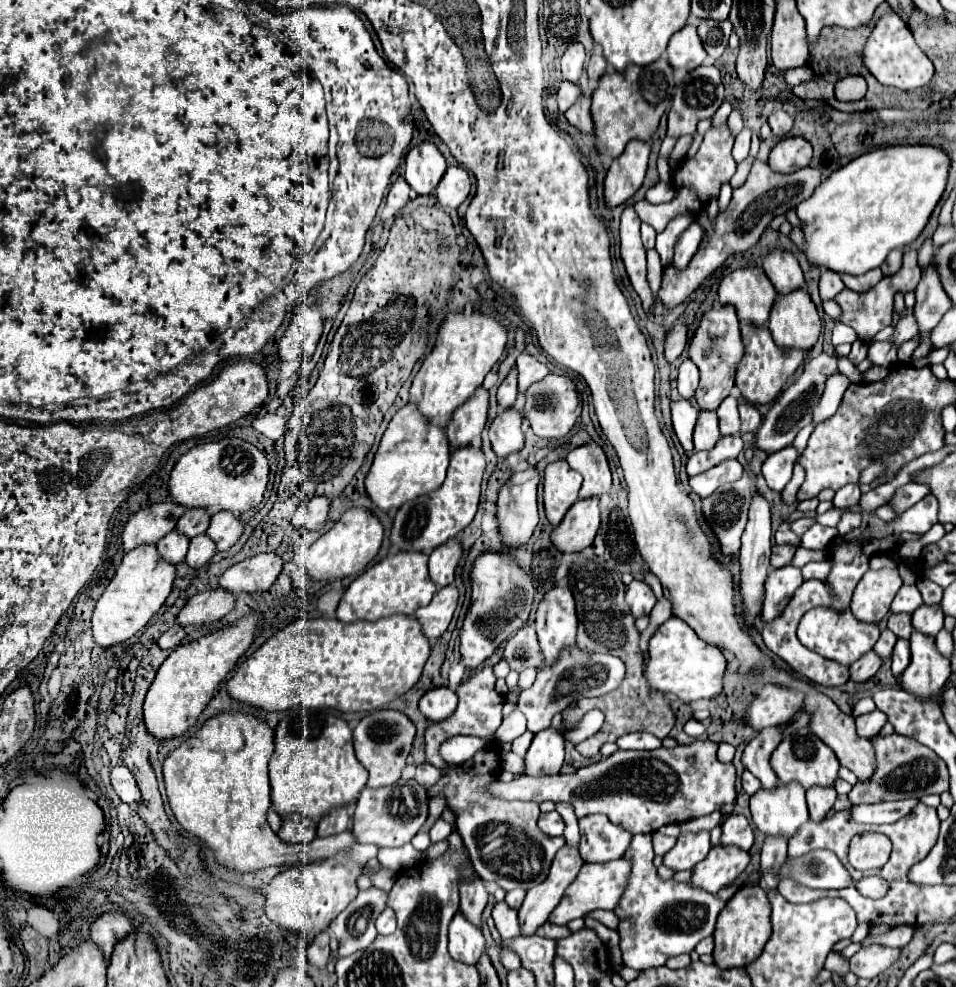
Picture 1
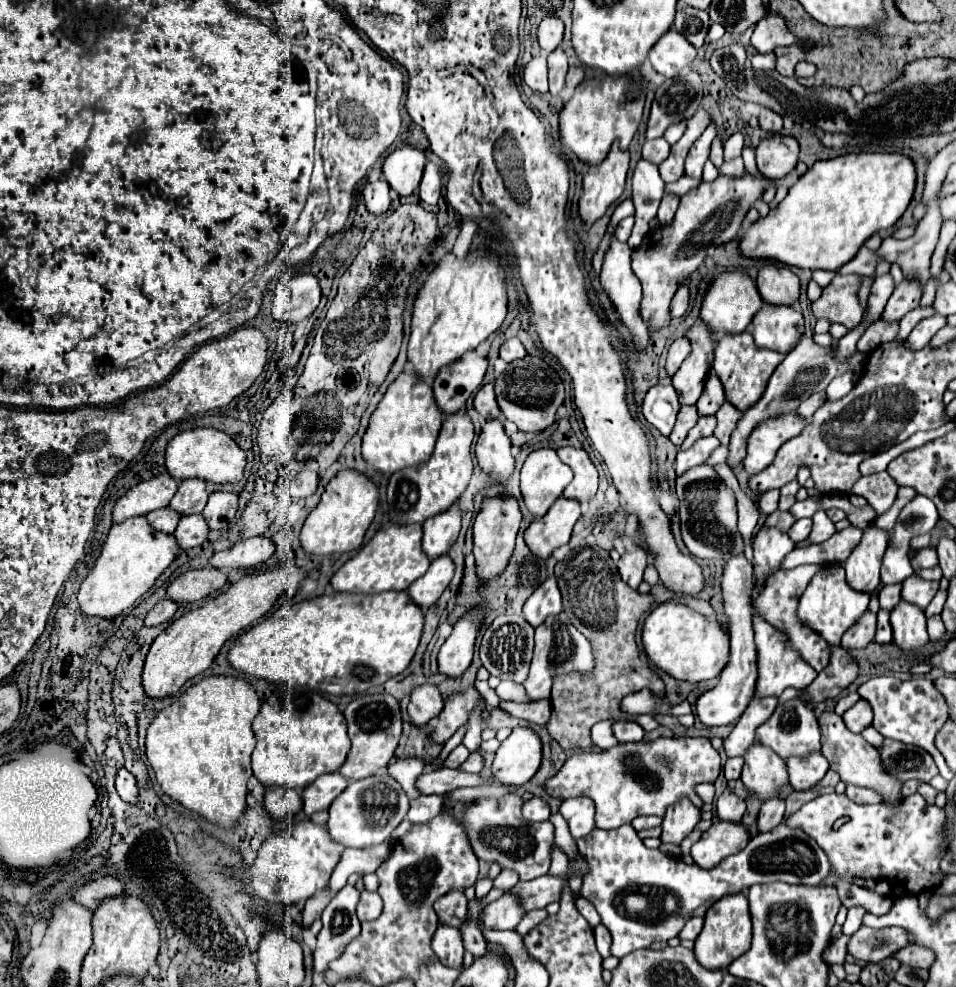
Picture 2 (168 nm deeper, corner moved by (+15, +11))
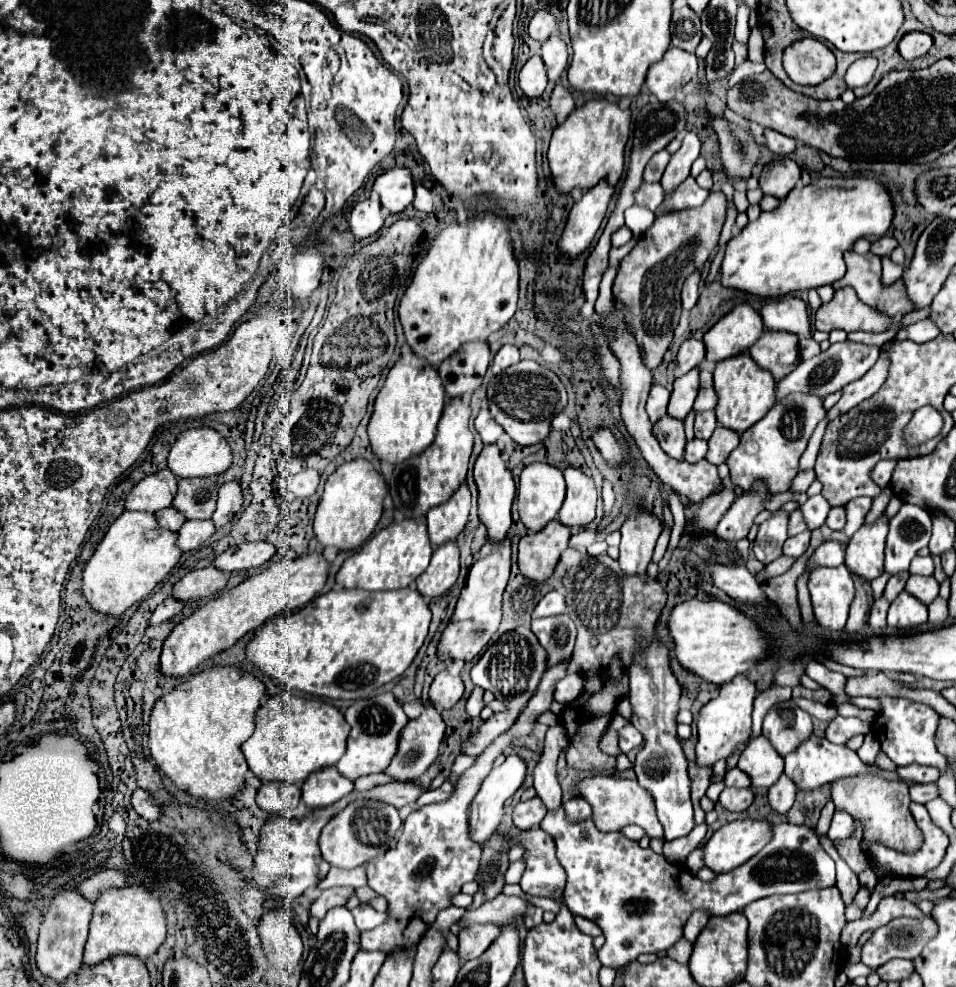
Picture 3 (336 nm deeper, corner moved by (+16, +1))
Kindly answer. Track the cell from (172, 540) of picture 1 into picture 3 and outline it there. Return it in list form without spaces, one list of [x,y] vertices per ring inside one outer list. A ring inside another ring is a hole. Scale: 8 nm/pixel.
[[[168,506],[168,508],[160,510],[160,512],[156,512],[156,518],[158,518],[158,524],[160,524],[162,528],[172,530],[172,532],[178,532],[180,526],[186,522],[184,514],[178,512],[174,506]]]

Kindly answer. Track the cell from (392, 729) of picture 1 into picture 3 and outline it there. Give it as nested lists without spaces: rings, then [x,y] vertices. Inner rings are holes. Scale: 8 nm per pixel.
[[[384,692],[384,694],[378,694],[374,698],[356,700],[346,710],[344,716],[346,716],[348,724],[352,726],[352,732],[348,736],[348,748],[346,748],[344,756],[340,758],[340,762],[336,764],[340,774],[344,774],[350,780],[356,780],[356,778],[366,776],[366,774],[382,772],[388,766],[388,762],[392,760],[392,756],[396,754],[400,732],[408,722],[408,716],[404,714],[402,706],[394,698],[394,694]]]

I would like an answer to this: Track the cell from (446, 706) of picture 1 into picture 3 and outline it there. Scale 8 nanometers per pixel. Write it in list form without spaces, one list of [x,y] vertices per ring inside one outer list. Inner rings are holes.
[[[426,704],[424,712],[416,720],[410,720],[404,726],[402,736],[400,736],[400,744],[398,744],[398,750],[392,756],[392,760],[390,760],[390,764],[388,764],[388,768],[384,772],[388,776],[392,776],[396,782],[412,782],[412,780],[420,778],[436,762],[436,758],[440,756],[442,738],[444,738],[442,716],[438,714],[438,710],[432,704]]]

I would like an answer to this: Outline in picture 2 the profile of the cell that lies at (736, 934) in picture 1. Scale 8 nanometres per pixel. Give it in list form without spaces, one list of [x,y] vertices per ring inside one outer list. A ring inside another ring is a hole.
[[[743,892],[723,896],[713,904],[715,912],[705,914],[705,926],[695,940],[695,956],[705,968],[727,968],[735,958],[745,954],[751,946],[751,912]]]

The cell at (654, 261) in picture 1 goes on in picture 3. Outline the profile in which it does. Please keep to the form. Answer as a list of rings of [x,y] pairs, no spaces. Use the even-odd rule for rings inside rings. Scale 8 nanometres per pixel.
[[[644,182],[636,192],[636,204],[644,204],[650,210],[656,210],[664,200],[664,190],[658,182]]]

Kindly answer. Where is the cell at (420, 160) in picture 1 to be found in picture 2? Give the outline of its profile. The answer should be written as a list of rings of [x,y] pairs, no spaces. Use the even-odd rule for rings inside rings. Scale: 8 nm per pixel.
[[[405,144],[395,148],[383,162],[383,174],[389,186],[399,196],[409,196],[421,182],[421,174],[425,168],[425,152],[417,146]]]

